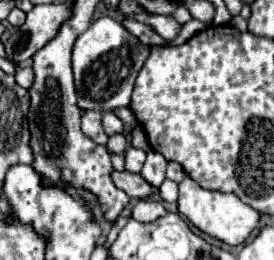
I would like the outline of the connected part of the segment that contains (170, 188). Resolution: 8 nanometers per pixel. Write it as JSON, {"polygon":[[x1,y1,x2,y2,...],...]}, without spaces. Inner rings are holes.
{"polygon":[[164,180,162,186,158,188,158,192,160,192,162,200,166,200,166,202,176,202,176,198,178,198,178,184,172,182,172,180]]}

